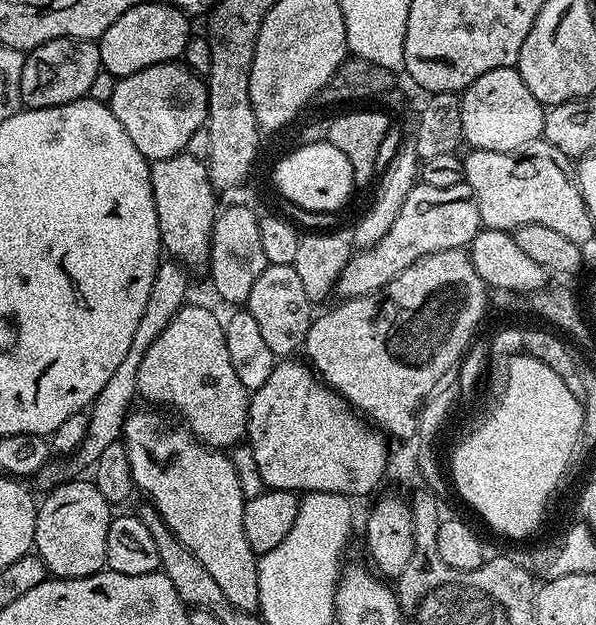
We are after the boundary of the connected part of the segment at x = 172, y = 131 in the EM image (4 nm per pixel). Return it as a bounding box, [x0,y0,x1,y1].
[107,61,209,163]

